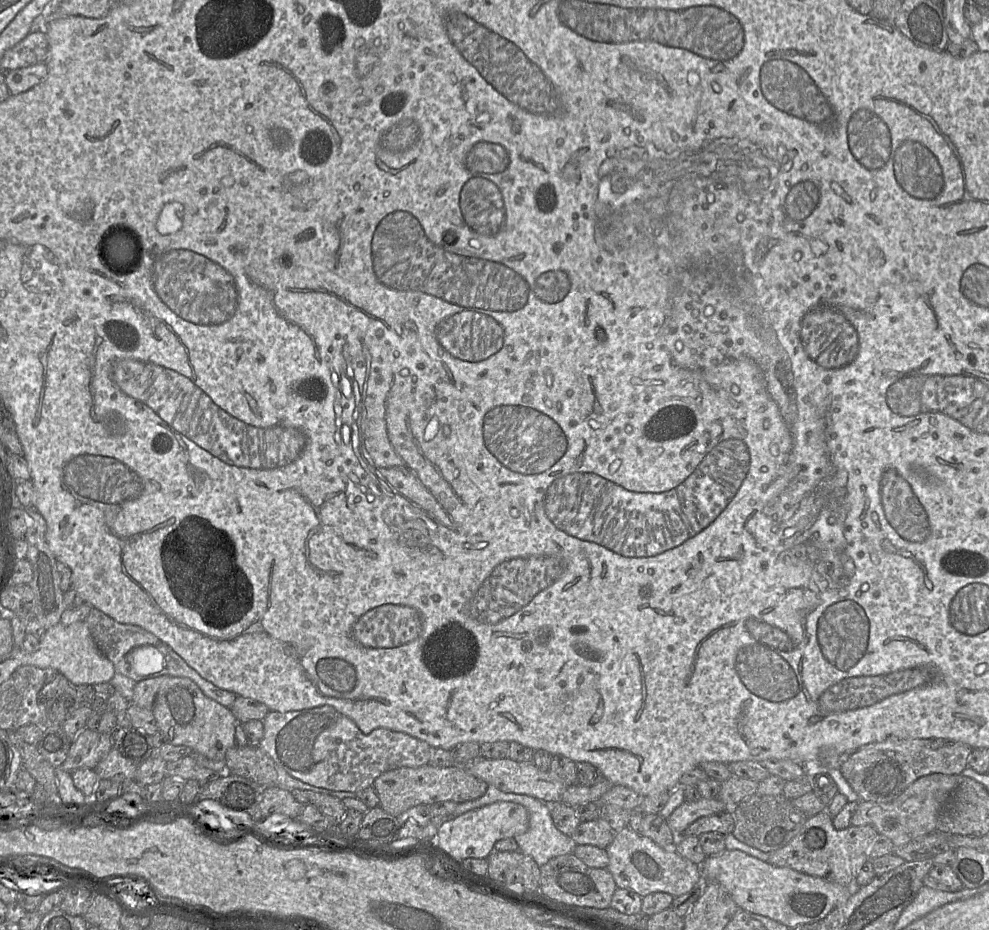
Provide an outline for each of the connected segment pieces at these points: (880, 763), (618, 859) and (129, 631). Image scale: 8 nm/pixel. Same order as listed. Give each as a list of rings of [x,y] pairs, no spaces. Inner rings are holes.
[[[890,736],[882,742],[870,743],[853,752],[840,771],[862,801],[889,803],[918,778],[933,774],[961,775],[973,748],[940,738],[900,739]]]
[[[629,826],[615,833],[613,841],[606,850],[609,857],[607,869],[613,875],[617,887],[631,889],[641,897],[664,892],[675,898],[688,893],[703,882],[701,865],[682,857],[673,848],[665,849],[659,846]]]
[[[94,607],[85,621],[97,647],[113,664],[135,648],[163,644],[151,632],[137,625],[117,622]]]

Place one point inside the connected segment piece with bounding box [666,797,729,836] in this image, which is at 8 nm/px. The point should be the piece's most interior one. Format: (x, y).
(688, 812)

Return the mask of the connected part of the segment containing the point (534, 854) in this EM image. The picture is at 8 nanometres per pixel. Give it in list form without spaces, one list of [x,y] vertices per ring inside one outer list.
[[[491,784],[488,785],[486,792],[481,797],[471,801],[458,803],[453,815],[450,818],[433,818],[432,820],[436,821],[436,823],[440,825],[443,822],[448,821],[452,818],[456,818],[469,810],[478,809],[480,807],[498,801],[510,801],[510,802],[519,803],[525,806],[526,809],[528,810],[529,827],[525,832],[514,836],[514,838],[519,845],[519,851],[521,851],[523,854],[531,856],[539,867],[543,866],[550,859],[554,857],[574,852],[577,843],[573,840],[572,837],[562,833],[555,826],[551,816],[551,805],[526,794],[503,792]]]

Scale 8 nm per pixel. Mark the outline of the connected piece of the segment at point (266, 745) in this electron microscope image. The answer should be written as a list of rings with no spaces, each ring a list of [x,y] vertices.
[[[332,706],[285,713],[270,711],[263,723],[264,736],[258,744],[260,749],[294,778],[319,788],[357,793],[373,786],[375,780],[386,771],[401,767],[421,767],[427,765],[431,758],[432,747],[426,742],[386,728],[363,734],[353,720]]]

